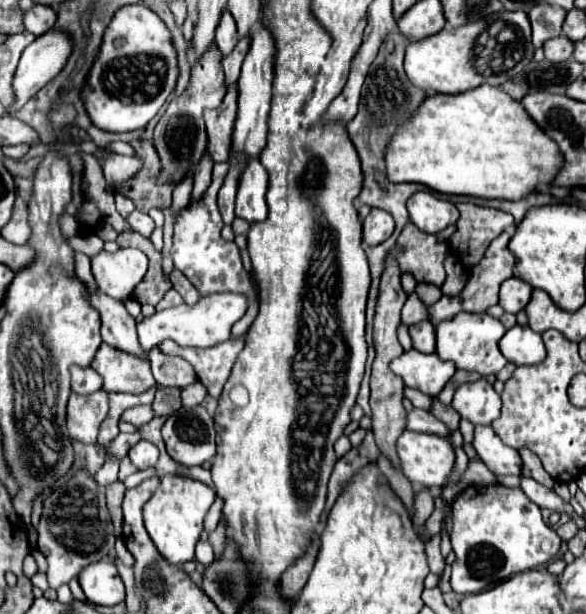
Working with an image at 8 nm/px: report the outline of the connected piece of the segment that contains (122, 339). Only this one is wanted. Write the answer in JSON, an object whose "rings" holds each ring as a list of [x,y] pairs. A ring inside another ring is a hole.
{"rings":[[[85,288],[85,296],[87,296],[89,304],[101,316],[101,338],[103,338],[103,342],[107,342],[109,346],[115,346],[123,352],[145,356],[145,352],[141,350],[139,340],[137,340],[135,320],[131,318],[131,314],[127,314],[123,302],[103,294],[101,290],[89,292]]]}

